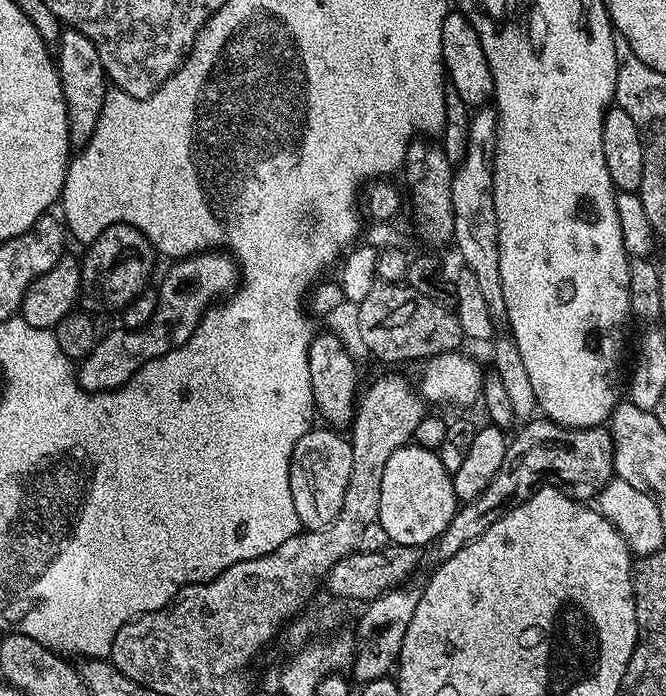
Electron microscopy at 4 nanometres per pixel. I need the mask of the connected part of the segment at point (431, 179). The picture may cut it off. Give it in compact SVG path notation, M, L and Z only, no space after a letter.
M414 138L408 143L402 165L402 177L412 195L415 234L428 244L453 243L454 202L452 201L452 174L454 166L446 158L443 147L432 138Z

